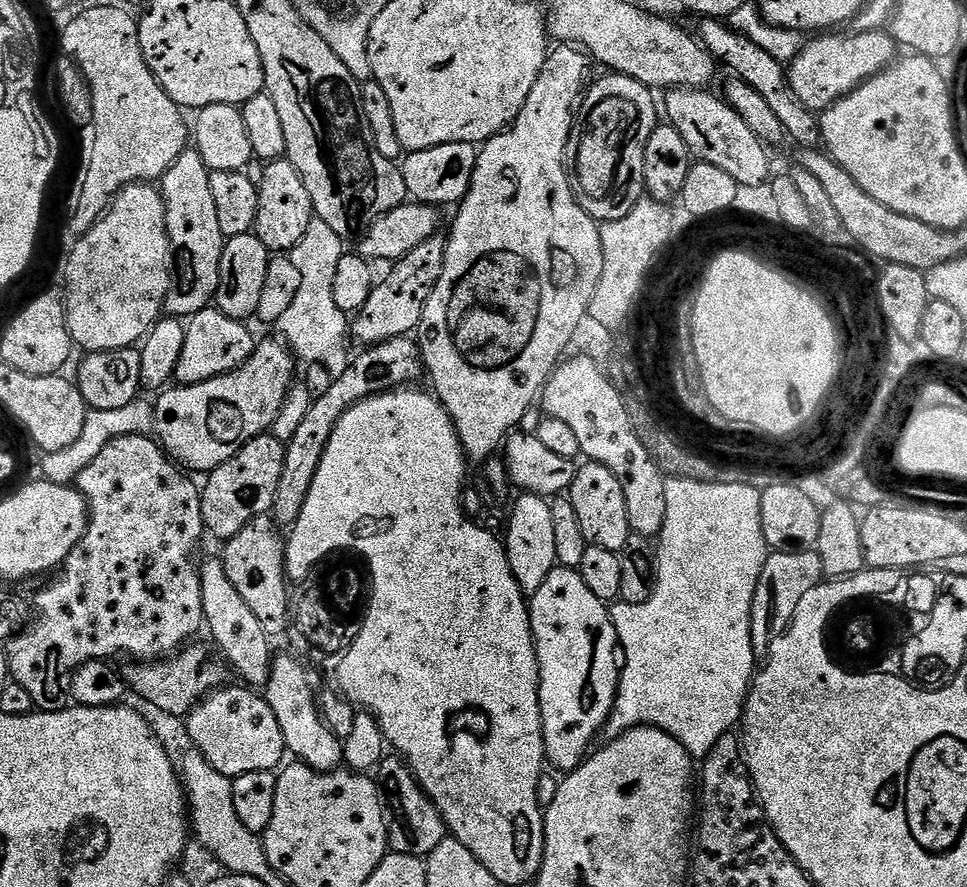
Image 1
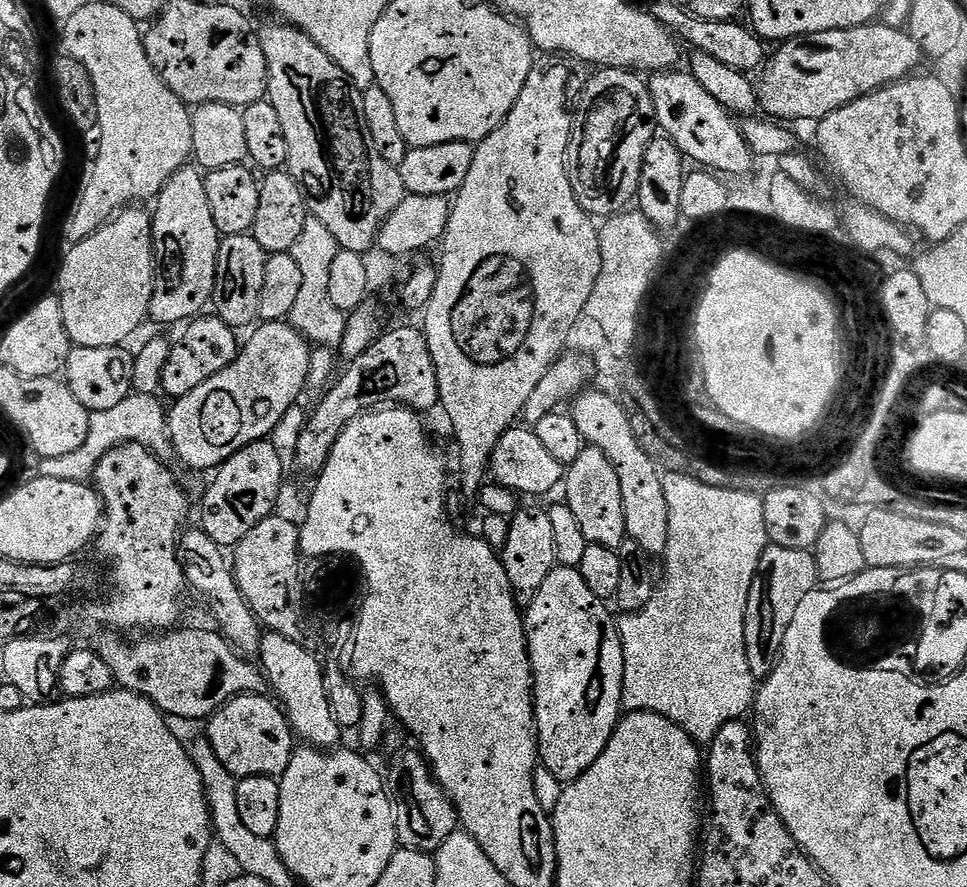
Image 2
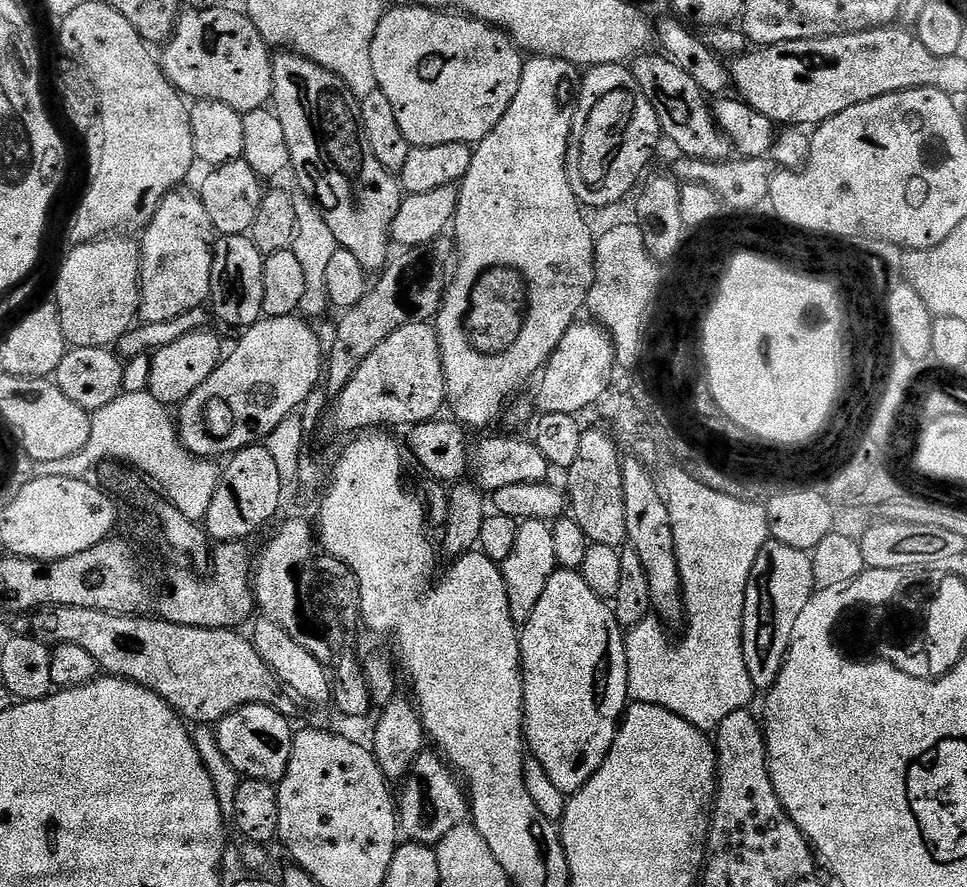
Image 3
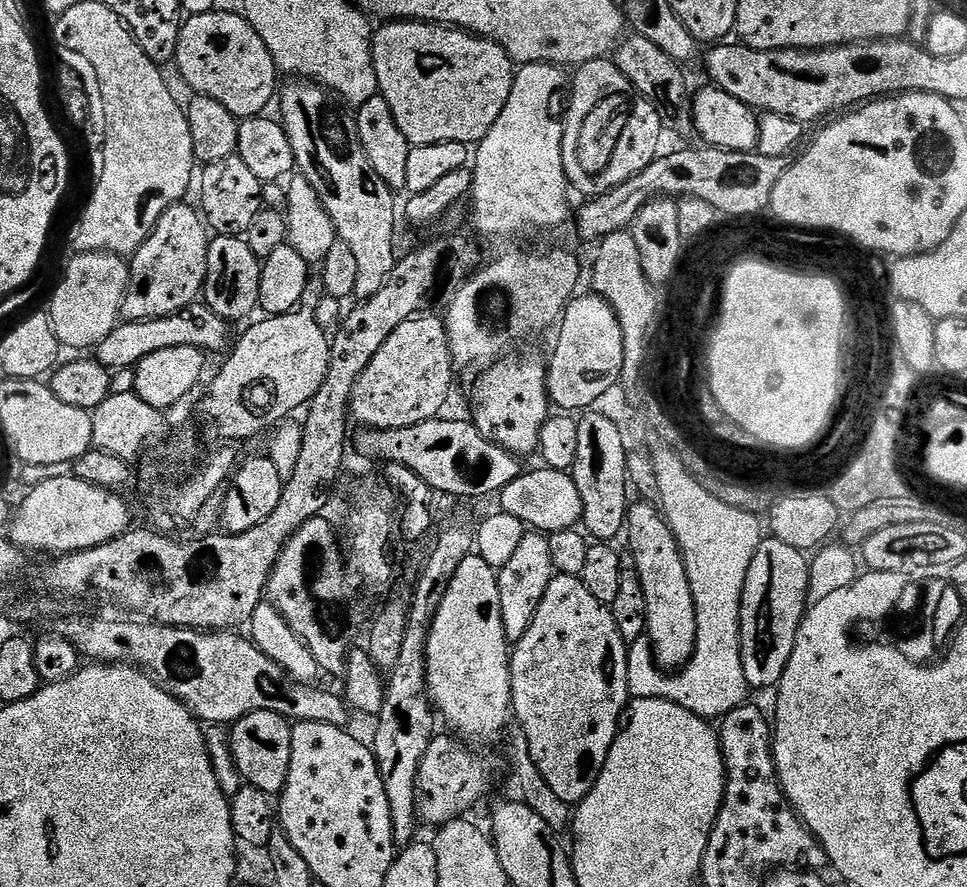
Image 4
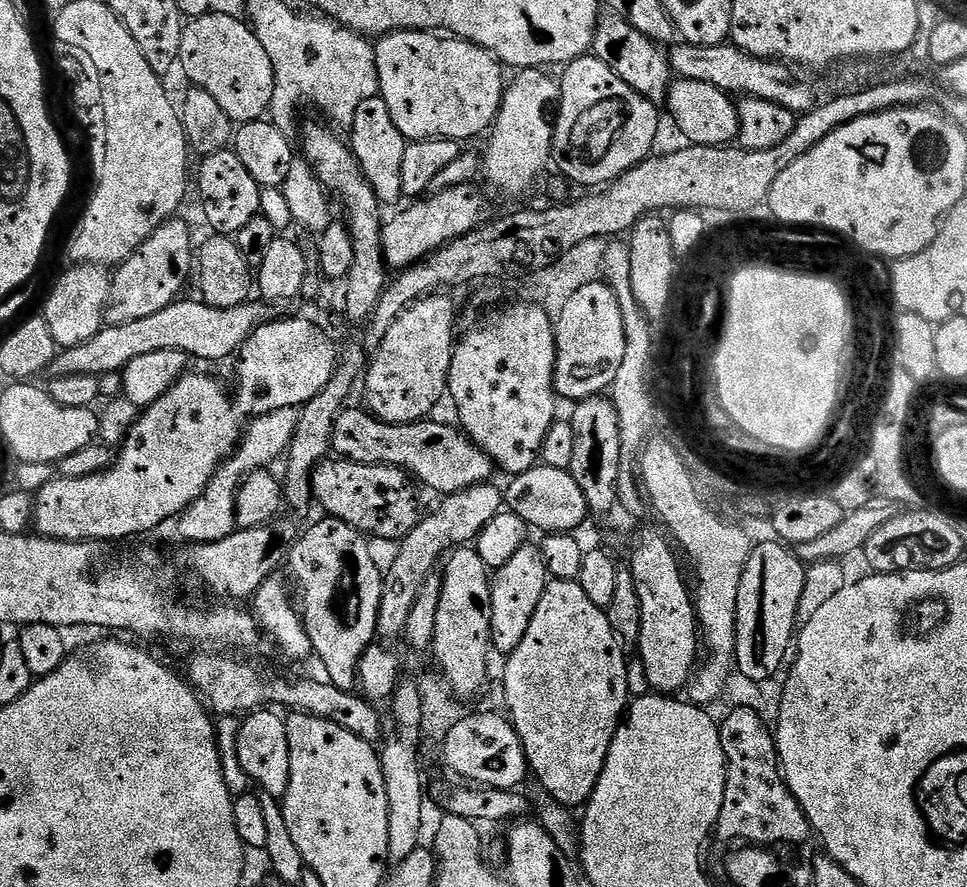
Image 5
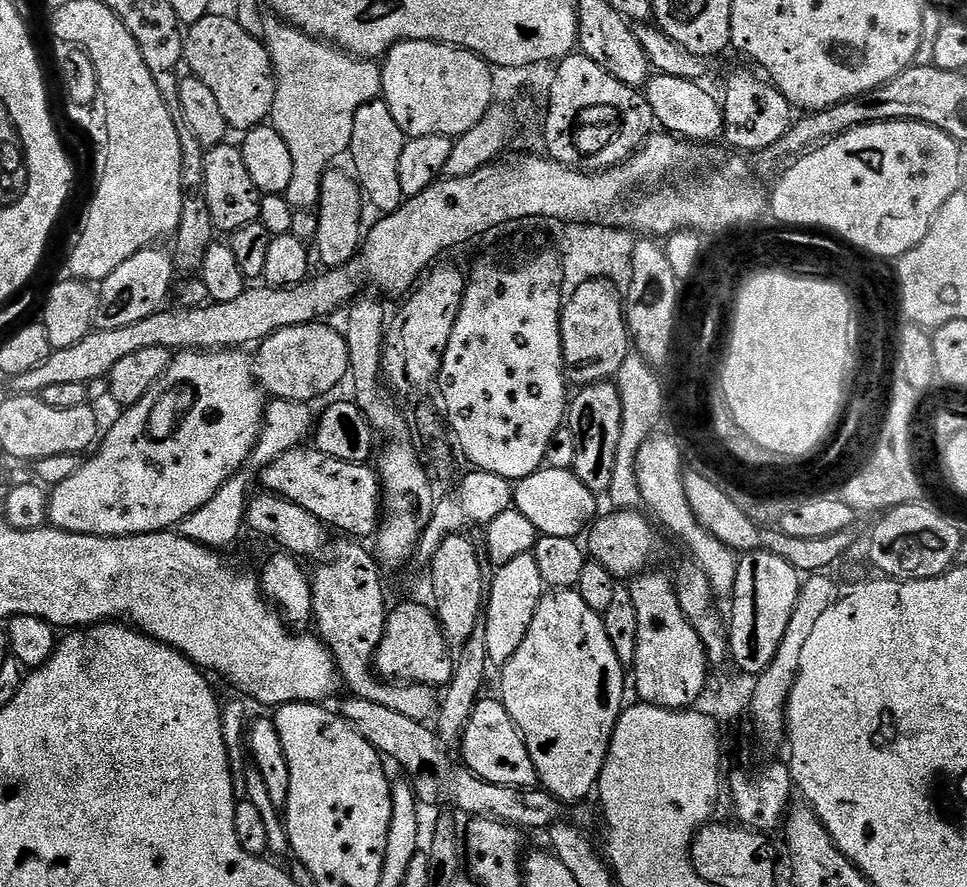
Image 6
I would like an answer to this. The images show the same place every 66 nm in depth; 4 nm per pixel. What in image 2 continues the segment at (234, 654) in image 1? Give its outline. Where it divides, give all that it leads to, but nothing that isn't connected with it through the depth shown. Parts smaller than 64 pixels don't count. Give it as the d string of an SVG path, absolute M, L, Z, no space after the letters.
M192 527L181 532L178 545L179 551L182 553L187 587L191 591L193 588L208 603L208 608L212 611L213 618L216 619L215 627L220 635L225 636L228 643L241 656L255 657L260 650L262 625L250 610L246 598L242 598L242 590L238 590L236 574L225 549L221 548L218 542L214 542L214 538L210 538L210 534L206 534L203 528Z

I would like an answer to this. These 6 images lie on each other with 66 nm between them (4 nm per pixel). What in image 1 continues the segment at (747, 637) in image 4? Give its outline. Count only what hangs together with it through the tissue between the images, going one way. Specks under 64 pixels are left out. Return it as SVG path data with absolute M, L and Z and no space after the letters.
M814 550L810 552L772 552L759 565L760 577L754 590L754 602L752 603L752 645L757 657L767 657L774 641L784 633L794 618L794 610L798 610L798 602L802 602L802 594L814 590L825 579L822 570L822 558Z

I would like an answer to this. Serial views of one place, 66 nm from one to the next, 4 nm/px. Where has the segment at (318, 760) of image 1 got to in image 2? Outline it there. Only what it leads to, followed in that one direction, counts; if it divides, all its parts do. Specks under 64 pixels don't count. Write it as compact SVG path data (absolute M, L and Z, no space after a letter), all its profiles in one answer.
M265 631L260 638L258 664L264 674L267 687L273 688L275 699L288 718L295 739L305 745L321 750L332 750L342 736L334 714L330 714L330 702L324 689L325 665L319 664L307 647L291 642L277 632Z

